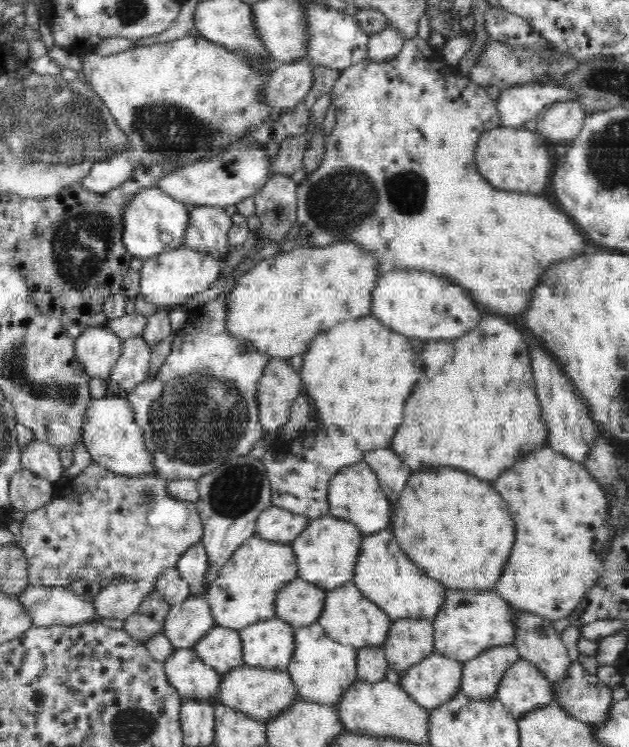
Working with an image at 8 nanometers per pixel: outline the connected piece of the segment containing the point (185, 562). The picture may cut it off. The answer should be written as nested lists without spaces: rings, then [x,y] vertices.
[[[201,542],[186,549],[175,567],[179,575],[188,582],[192,594],[200,595],[208,590],[207,572],[210,570],[210,562],[207,559],[207,550]]]

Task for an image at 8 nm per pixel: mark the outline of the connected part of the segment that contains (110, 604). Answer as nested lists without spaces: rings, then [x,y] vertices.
[[[144,580],[124,581],[116,585],[105,583],[92,601],[95,605],[95,616],[98,616],[98,620],[101,618],[126,620],[136,612],[144,597],[154,589],[154,582]]]

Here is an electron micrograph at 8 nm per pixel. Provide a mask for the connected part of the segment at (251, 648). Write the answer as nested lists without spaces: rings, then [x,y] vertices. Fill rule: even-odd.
[[[276,616],[240,629],[243,664],[285,670],[295,651],[295,629]]]

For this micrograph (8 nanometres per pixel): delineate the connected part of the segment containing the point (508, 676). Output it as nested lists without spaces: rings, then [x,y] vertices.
[[[526,659],[517,660],[504,673],[500,681],[496,697],[517,718],[530,713],[537,708],[543,708],[553,702],[553,686],[543,672],[537,666]]]

